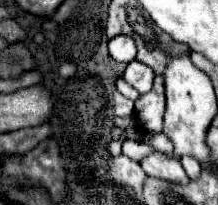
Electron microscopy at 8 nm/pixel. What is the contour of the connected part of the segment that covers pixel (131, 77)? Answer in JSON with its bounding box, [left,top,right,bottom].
[123,61,155,95]

